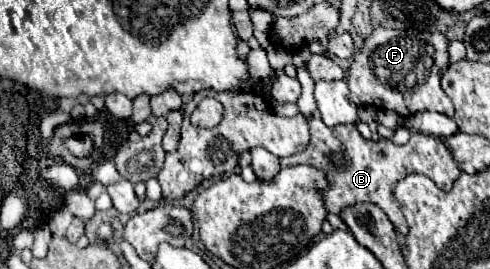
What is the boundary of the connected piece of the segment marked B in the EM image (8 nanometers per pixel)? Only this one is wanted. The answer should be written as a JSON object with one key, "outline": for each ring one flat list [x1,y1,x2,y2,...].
{"outline":[[309,118,309,130,311,130,311,142,303,152,297,152,289,158,279,158,267,152,265,148,251,148,251,168,255,170,255,176,263,182,271,182,281,168,307,164,313,168,319,168,327,178,327,188,323,194,323,204,327,212,339,214,343,208,359,202,371,202,377,204,393,222,395,230,401,234,409,232,407,220,401,212,401,206,397,204,393,190,399,180,403,180,407,174,425,174,429,176,441,190,449,190,453,182,459,178,459,168,451,158,451,152,447,152,441,138,431,134,413,132,409,142,403,146,397,146,389,138,381,140,365,140,353,124,343,124,335,128,327,128,321,118]]}

